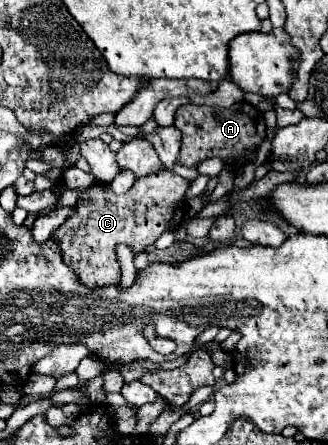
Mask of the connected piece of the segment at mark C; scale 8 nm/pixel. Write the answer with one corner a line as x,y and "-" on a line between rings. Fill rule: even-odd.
165,169
135,179
133,187
123,195
115,195
109,183
97,183
79,191
75,213
53,231
51,239
57,243
63,263
75,271
77,279
85,287
117,285
121,279
117,245
125,243
131,247
133,255
139,255
147,251
147,247
153,245
161,233
169,231
171,223
173,229
175,223
176,228
181,225
186,206
179,204
186,204
187,187
189,181

